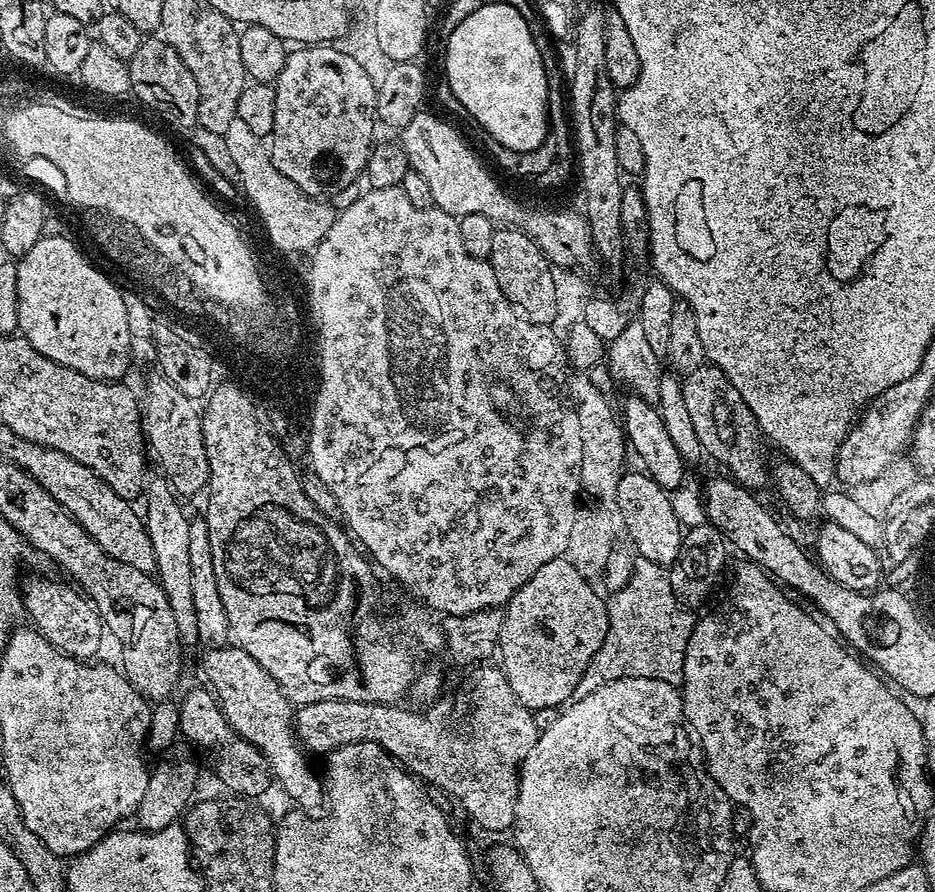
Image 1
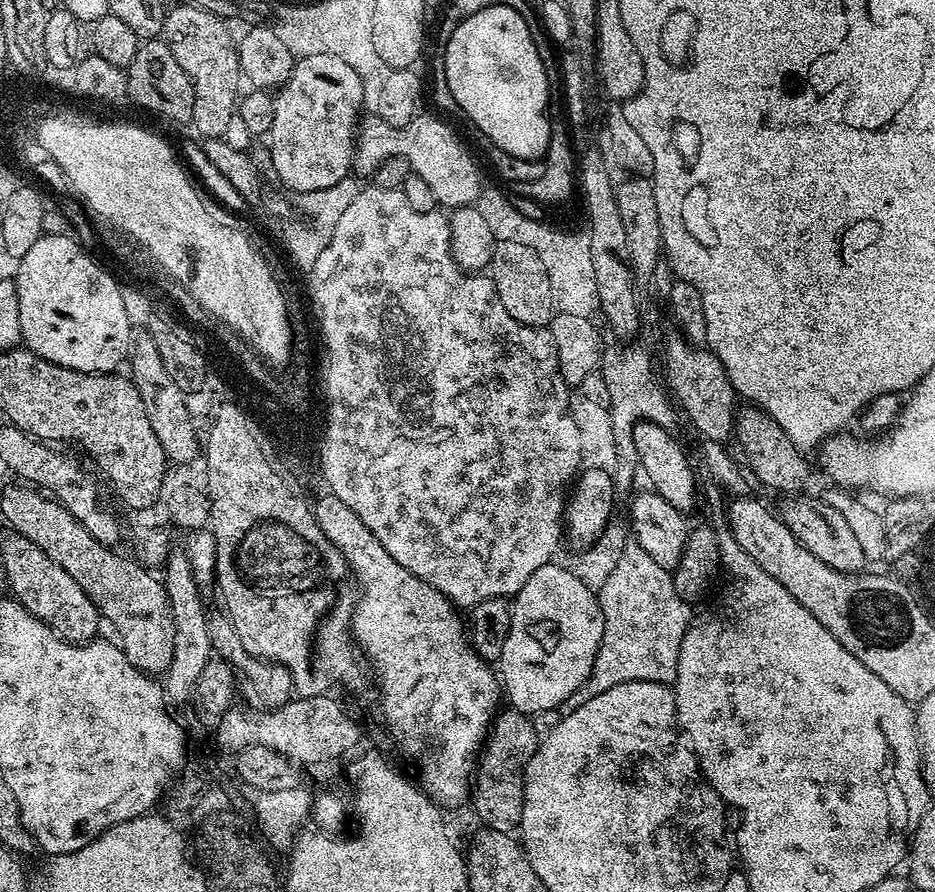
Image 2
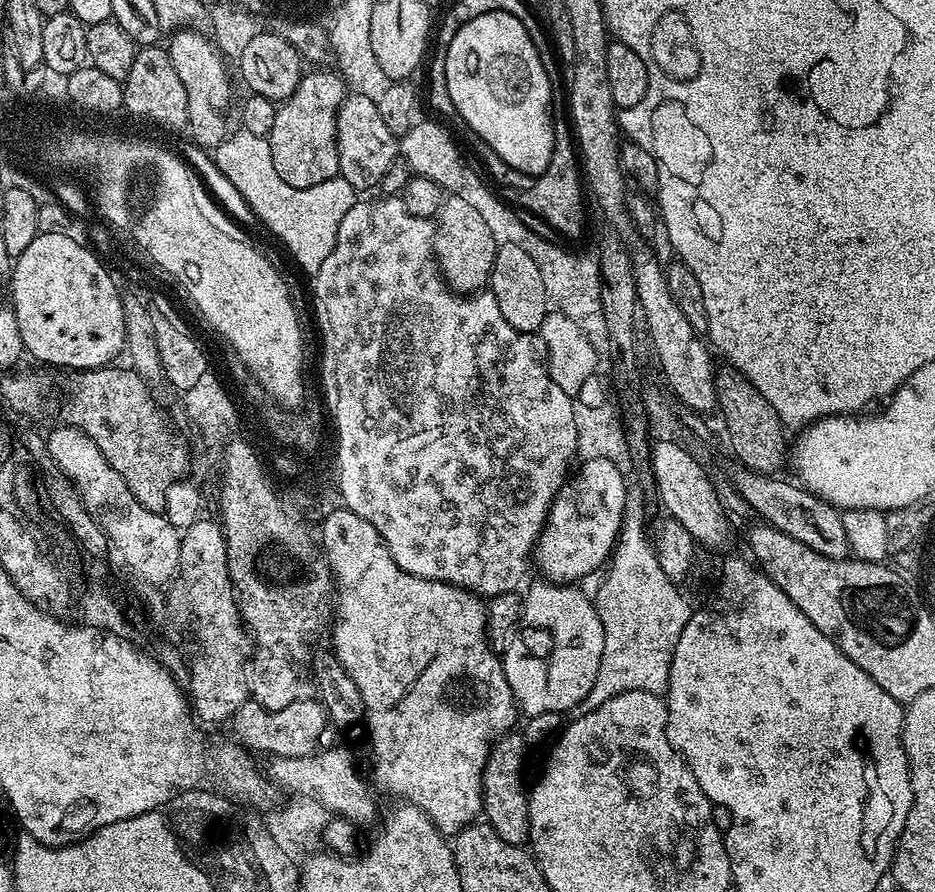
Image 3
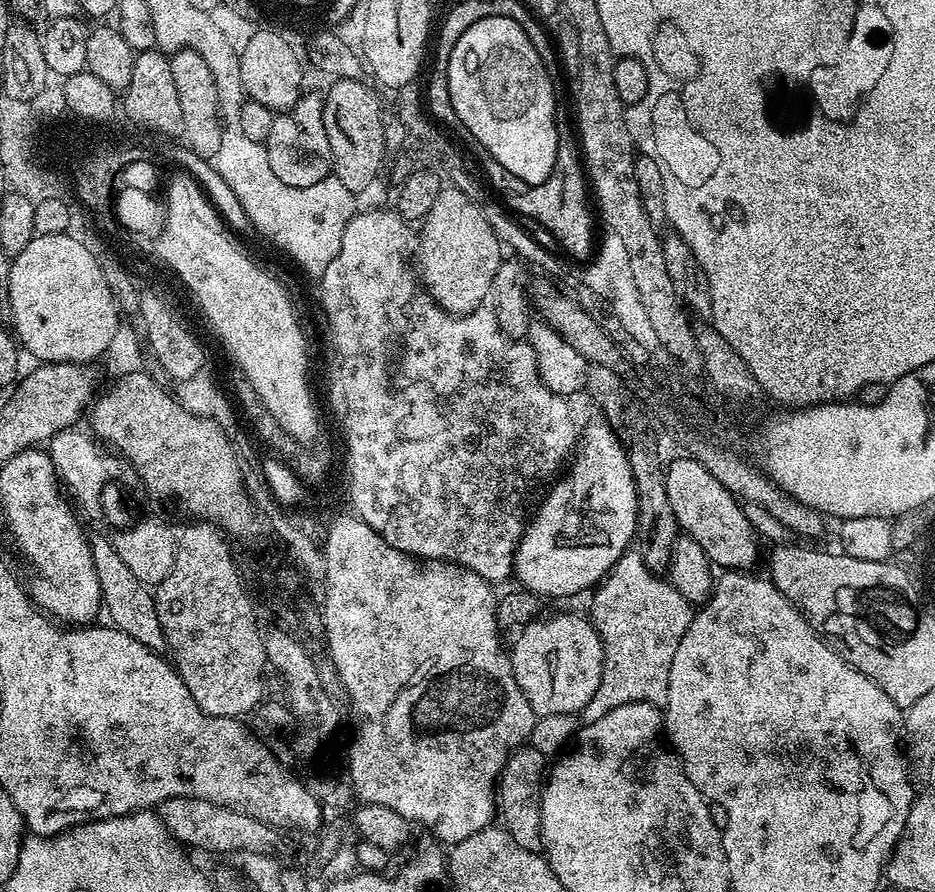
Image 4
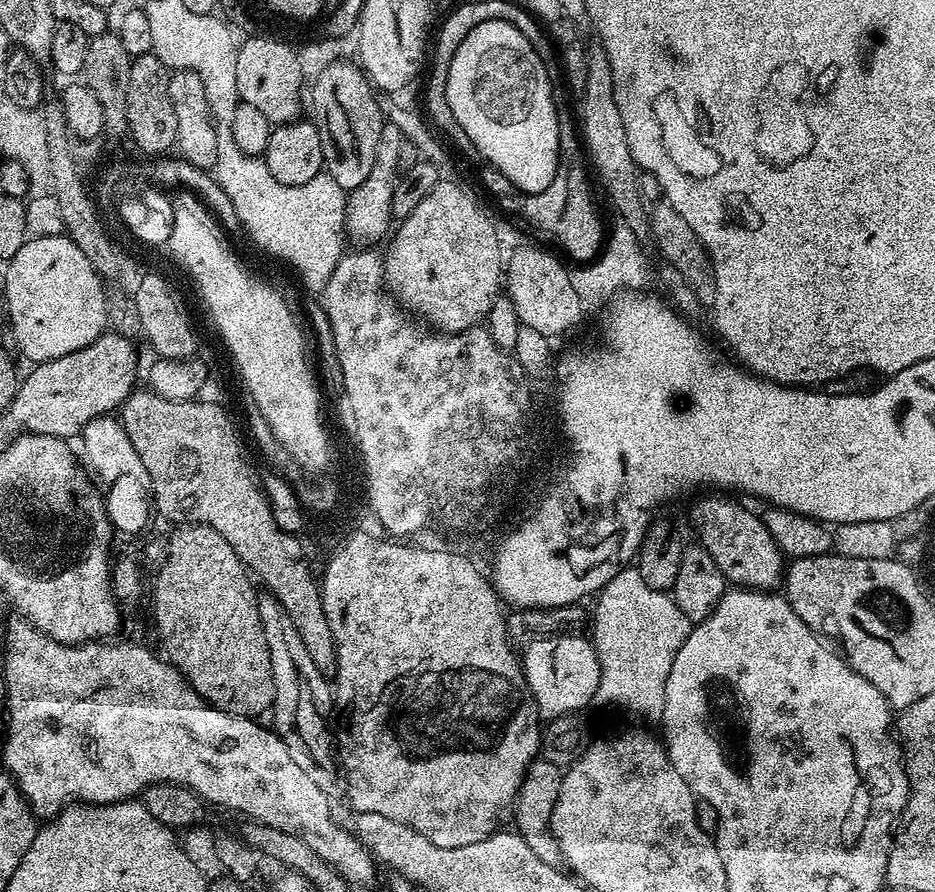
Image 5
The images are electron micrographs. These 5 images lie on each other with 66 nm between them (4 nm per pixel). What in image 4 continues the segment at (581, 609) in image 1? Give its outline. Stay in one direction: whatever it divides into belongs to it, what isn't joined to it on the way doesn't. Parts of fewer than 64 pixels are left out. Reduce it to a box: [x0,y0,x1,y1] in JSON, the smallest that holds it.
[510,612,604,717]

